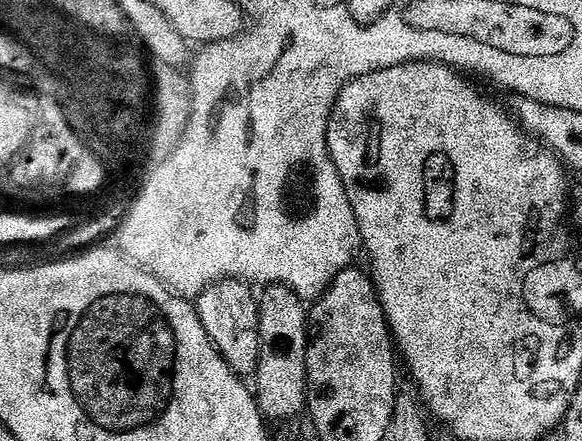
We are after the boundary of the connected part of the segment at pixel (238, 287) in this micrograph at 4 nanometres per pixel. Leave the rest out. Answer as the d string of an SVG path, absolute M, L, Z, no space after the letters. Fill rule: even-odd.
M230 280L206 291L196 302L198 319L204 324L204 332L208 332L210 343L243 380L253 379L257 375L264 347L259 299L253 292L249 285Z

